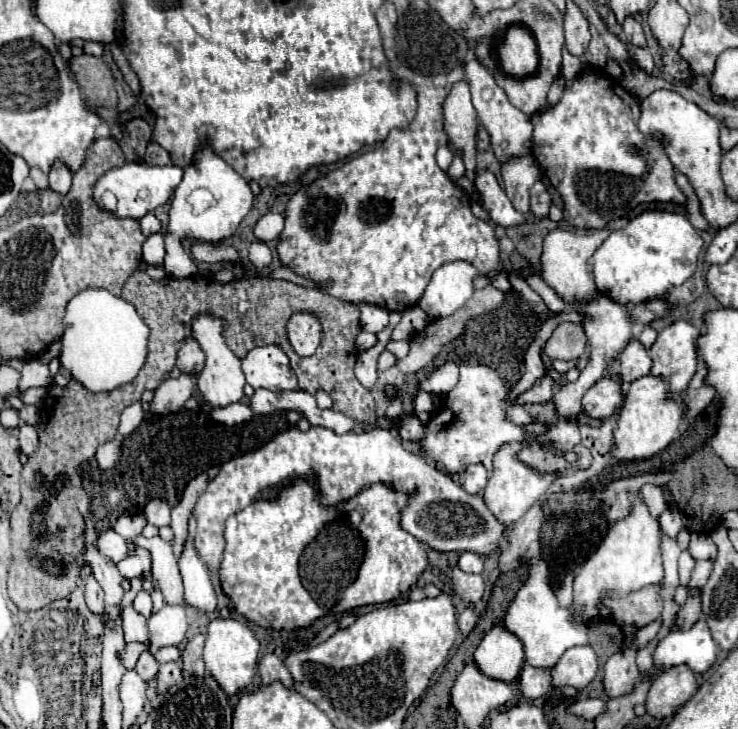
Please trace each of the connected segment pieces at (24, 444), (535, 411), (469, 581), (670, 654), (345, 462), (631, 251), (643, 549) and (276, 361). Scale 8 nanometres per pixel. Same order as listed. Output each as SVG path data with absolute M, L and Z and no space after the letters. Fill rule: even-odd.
M21 424L19 426L19 450L25 456L31 456L39 446L39 438L37 438L37 430L33 426Z
M547 402L543 406L525 406L533 416L537 416L537 422L541 424L553 424L555 420L559 420L559 414L555 410L555 404L553 402Z
M453 568L453 590L467 602L479 602L483 598L483 576L467 574L459 568Z
M699 620L689 630L669 632L665 638L661 638L653 652L653 664L659 670L667 670L677 664L687 664L693 674L701 678L715 664L717 650L719 646L715 646L707 624Z
M311 426L307 432L291 428L279 432L265 446L225 462L221 472L199 496L195 504L197 552L211 574L219 572L223 560L225 520L255 502L263 490L281 488L307 474L315 474L321 506L347 502L377 482L411 496L401 508L399 524L419 542L439 552L471 550L477 554L489 554L499 548L499 540L505 532L503 524L499 524L487 510L481 496L467 494L449 474L443 474L443 470L429 464L427 456L407 452L389 430L373 428L361 434L337 436L319 426Z
M647 210L633 218L625 228L613 230L611 236L595 250L589 262L597 290L611 290L619 302L639 304L647 298L663 296L673 286L683 284L695 272L701 248L703 240L687 216Z
M629 492L631 510L623 520L611 524L607 536L599 544L597 552L577 568L573 580L573 606L577 612L593 620L597 616L597 604L605 594L621 596L641 590L651 584L661 584L663 580L663 556L661 556L661 528L659 518L651 516L649 506L639 494Z
M279 346L253 348L243 358L243 372L253 388L267 388L275 392L301 390L287 356Z

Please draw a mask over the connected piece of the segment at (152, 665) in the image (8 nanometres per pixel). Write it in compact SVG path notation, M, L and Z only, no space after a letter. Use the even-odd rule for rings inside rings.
M143 652L141 656L139 656L139 662L137 662L137 674L145 680L145 682L149 682L149 680L153 680L155 678L155 674L157 674L157 670L159 670L159 664L155 662L155 658L149 654L149 652Z

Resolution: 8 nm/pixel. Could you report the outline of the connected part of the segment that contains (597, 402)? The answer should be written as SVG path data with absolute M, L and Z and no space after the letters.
M605 376L591 386L583 396L583 412L591 418L609 418L623 406L625 394L621 392L621 380Z

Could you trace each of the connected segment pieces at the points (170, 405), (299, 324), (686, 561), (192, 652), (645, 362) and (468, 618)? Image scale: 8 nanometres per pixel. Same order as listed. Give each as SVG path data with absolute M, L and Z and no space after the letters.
M181 374L179 378L167 378L155 390L155 398L151 402L151 410L155 414L179 412L185 406L185 402L191 398L195 382L197 382L197 378L195 376L187 376L187 374Z
M295 314L287 324L289 342L300 357L308 357L321 342L321 326L315 314Z
M684 550L681 553L678 561L679 579L681 586L688 586L691 577L691 572L695 566L695 563L696 561L689 554L688 550Z
M197 634L195 638L191 638L181 654L183 662L183 672L185 674L197 674L203 676L205 674L205 662L203 662L203 644L205 644L205 636Z
M633 340L627 344L627 348L623 350L623 354L619 356L619 364L621 364L621 372L619 378L623 382L633 382L637 378L643 378L651 372L653 360L649 358L647 350L643 348L641 342Z
M465 608L465 610L459 614L459 628L461 628L461 632L467 636L467 634L475 628L477 620L479 620L479 616L477 616L471 608Z

